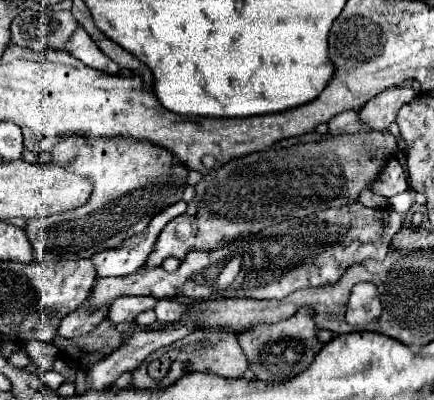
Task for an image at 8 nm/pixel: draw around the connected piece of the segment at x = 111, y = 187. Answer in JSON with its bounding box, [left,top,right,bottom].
[25,136,187,260]

